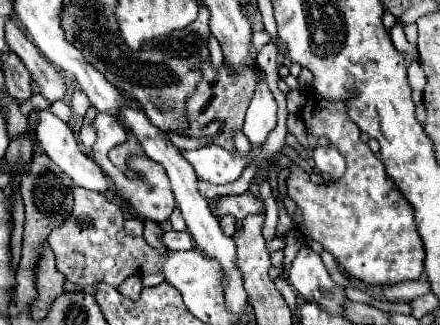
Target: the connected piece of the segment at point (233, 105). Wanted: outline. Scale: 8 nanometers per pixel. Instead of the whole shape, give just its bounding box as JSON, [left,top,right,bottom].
[186,62,256,150]

